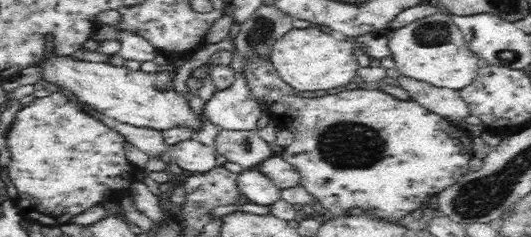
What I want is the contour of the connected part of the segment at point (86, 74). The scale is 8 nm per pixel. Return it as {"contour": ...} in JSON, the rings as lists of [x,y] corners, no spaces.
{"contour":[[[68,56],[49,58],[40,64],[46,81],[71,90],[81,102],[115,122],[159,132],[184,129],[196,138],[207,121],[205,113],[195,111],[185,94],[175,90],[167,73],[131,71],[106,61],[84,62]]]}

